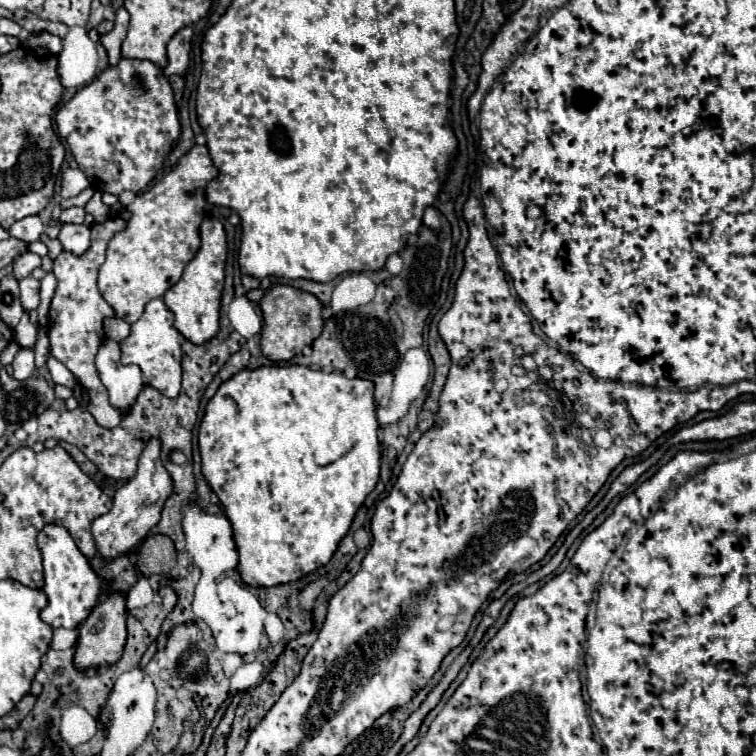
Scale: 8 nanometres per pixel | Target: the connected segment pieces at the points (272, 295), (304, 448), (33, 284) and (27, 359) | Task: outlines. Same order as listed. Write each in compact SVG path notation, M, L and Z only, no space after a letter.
M273 286L261 300L263 310L263 332L261 332L261 352L265 358L273 362L287 362L293 356L301 354L301 350L321 334L323 316L321 302L303 290L291 286Z
M263 366L257 370L241 370L223 386L219 386L217 394L209 400L205 408L205 416L199 428L199 448L203 458L203 476L211 490L219 496L223 512L233 528L233 540L239 552L239 574L247 586L255 588L269 588L287 582L295 582L315 568L325 566L331 556L335 554L339 542L349 532L355 512L367 498L367 494L375 488L379 480L379 464L381 464L381 446L379 446L379 422L375 414L375 400L373 400L373 382L361 378L345 378L341 372L321 372L311 370L307 366Z
M27 276L19 282L21 286L21 304L25 312L33 312L39 306L39 280L33 276Z
M21 348L19 354L13 360L13 378L15 380L27 380L35 374L35 362L33 362L33 350Z

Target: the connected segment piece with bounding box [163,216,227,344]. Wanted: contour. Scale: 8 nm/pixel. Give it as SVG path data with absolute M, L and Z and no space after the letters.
M209 216L201 224L199 252L185 266L181 280L175 286L171 286L163 296L167 308L175 314L175 328L193 344L203 344L219 332L219 306L225 279L225 260L227 260L227 242L223 224L217 218Z

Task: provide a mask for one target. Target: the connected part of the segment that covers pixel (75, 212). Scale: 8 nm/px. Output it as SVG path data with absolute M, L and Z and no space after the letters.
M67 208L61 212L61 224L83 224L85 208Z

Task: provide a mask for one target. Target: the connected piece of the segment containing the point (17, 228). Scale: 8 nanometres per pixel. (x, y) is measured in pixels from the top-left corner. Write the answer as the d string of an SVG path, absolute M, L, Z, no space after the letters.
M27 216L27 218L23 218L23 220L17 220L13 226L11 226L11 230L9 230L9 234L13 236L13 238L19 238L19 240L23 240L23 242L35 242L35 240L39 240L41 238L41 234L43 234L43 222L41 222L41 218L39 216Z

